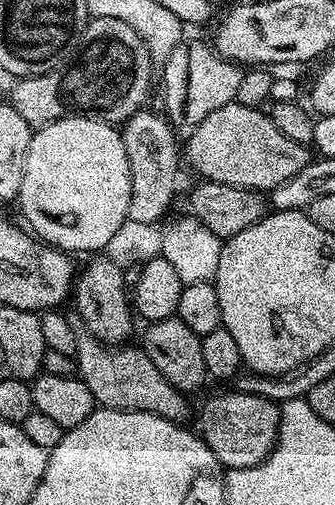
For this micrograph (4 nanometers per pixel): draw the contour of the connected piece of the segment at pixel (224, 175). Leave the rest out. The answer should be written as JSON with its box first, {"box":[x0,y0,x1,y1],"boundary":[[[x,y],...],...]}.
{"box":[185,103,309,191],"boundary":[[[232,103],[221,107],[217,111],[213,111],[213,115],[209,115],[201,124],[194,126],[190,130],[191,138],[188,139],[187,145],[185,141],[185,161],[192,165],[197,172],[200,173],[200,178],[208,181],[216,181],[222,185],[232,185],[233,187],[241,187],[242,189],[253,189],[256,191],[272,191],[279,185],[286,183],[294,178],[302,168],[309,164],[309,157],[307,157],[308,150],[304,146],[299,145],[297,142],[286,137],[281,131],[277,131],[277,127],[272,123],[270,116],[262,108],[250,109],[238,103]]]}

